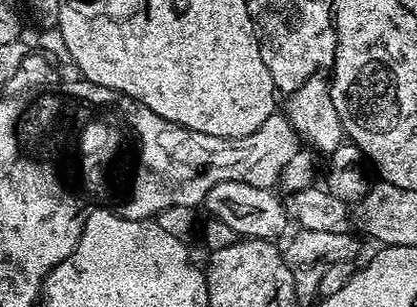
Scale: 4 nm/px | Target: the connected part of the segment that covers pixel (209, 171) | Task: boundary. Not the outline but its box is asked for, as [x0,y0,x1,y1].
[129,103,301,222]

